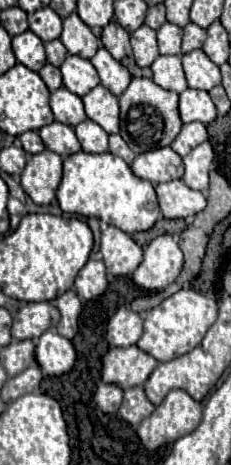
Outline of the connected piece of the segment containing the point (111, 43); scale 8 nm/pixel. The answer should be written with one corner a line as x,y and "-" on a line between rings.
114,20
104,28
104,32
102,32
102,44
104,44
104,48
116,60
122,60
122,58
126,58
126,56
132,54
128,32
118,22
114,22

